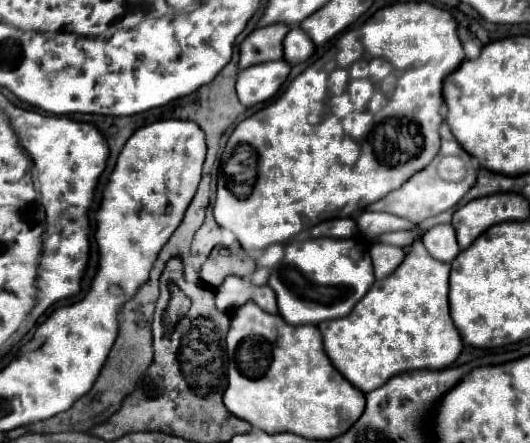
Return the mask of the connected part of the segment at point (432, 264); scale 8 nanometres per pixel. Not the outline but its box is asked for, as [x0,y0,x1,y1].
[317,241,463,393]

